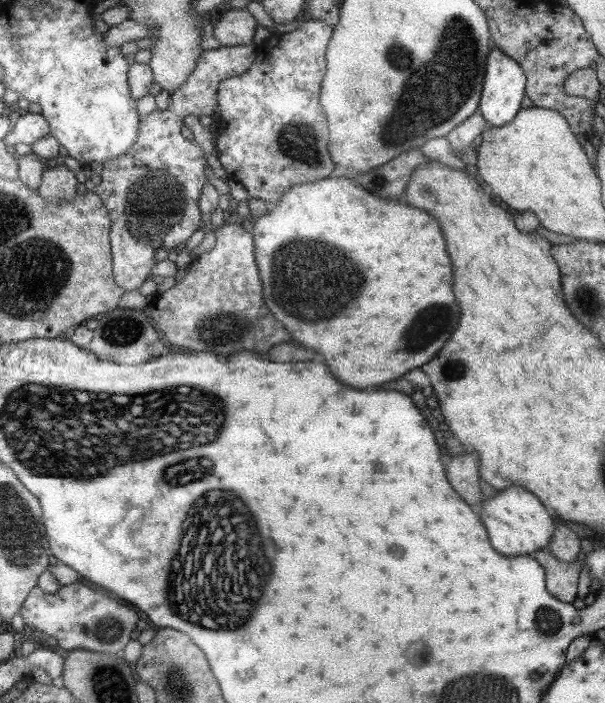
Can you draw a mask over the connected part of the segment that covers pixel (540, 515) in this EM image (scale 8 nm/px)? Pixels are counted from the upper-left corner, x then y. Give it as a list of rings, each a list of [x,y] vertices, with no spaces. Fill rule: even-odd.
[[[518,486],[498,491],[494,497],[484,500],[482,516],[484,524],[488,524],[488,532],[492,532],[492,544],[496,544],[496,552],[504,552],[504,556],[524,556],[549,546],[556,530],[552,516],[542,503],[538,502],[533,492]]]

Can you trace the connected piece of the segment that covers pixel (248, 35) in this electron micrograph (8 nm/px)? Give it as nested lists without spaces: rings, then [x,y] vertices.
[[[225,10],[216,20],[214,36],[222,47],[241,47],[254,40],[257,22],[253,13],[244,10]]]

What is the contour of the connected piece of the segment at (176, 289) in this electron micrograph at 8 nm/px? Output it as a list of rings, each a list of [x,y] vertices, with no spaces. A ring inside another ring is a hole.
[[[237,223],[216,228],[215,236],[214,248],[191,261],[184,280],[162,294],[157,293],[146,310],[172,346],[188,348],[192,352],[210,348],[222,356],[242,350],[268,352],[274,344],[288,340],[290,334],[262,300],[262,284],[254,260],[255,238]],[[232,332],[236,336],[246,334],[258,338],[230,338]]]

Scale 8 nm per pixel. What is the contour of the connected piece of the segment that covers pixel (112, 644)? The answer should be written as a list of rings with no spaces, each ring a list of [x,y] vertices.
[[[78,581],[64,585],[55,593],[35,588],[28,595],[21,614],[25,625],[36,628],[41,637],[53,636],[62,648],[70,651],[86,649],[121,655],[126,644],[138,633],[136,612]]]

